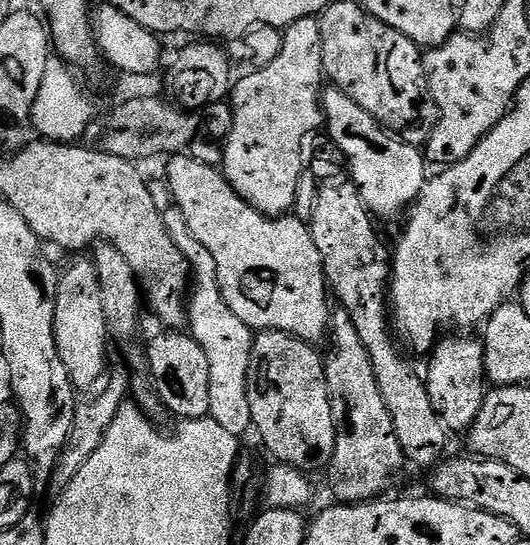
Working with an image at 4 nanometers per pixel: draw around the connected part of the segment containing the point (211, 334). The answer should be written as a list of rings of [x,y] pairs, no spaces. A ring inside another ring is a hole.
[[[169,208],[162,214],[164,226],[168,230],[170,240],[182,252],[188,261],[190,271],[190,297],[186,302],[186,322],[190,327],[192,339],[206,352],[206,360],[210,364],[210,408],[208,417],[213,418],[226,432],[237,436],[244,436],[247,430],[253,429],[248,403],[248,369],[250,368],[250,352],[254,331],[226,304],[224,294],[218,284],[218,268],[214,264],[214,256],[194,240],[190,228],[186,228],[186,220],[182,212]]]

